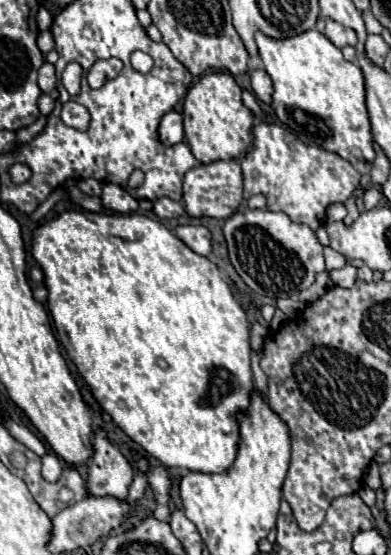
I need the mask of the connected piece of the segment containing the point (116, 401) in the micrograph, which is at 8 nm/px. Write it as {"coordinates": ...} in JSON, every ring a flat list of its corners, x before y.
{"coordinates":[[66,211,60,217,36,229,32,241,32,255,44,271,44,283,48,289,48,309,60,335,60,343,64,345,68,357,76,365,84,383,90,387,94,399,112,417,112,421,148,455,152,455,166,467,178,467,200,473,224,473,224,469,230,469,232,461,236,459,236,445,240,441,238,413,244,413,244,409,248,409,248,401,252,399,252,393,256,389,250,367,252,347,250,347,248,315,238,303,238,297,232,293,232,287,228,285,222,271,206,257,190,251,190,247,186,247,176,235,172,235,160,221,138,213,118,215,118,213]]}

